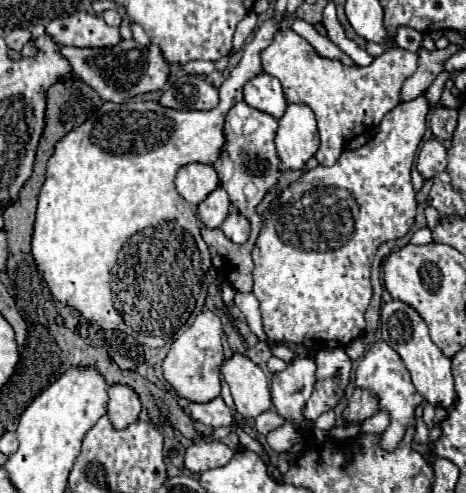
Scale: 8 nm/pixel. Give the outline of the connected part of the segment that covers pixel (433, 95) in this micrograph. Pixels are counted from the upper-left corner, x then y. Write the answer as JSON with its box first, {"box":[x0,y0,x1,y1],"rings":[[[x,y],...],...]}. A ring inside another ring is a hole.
{"box":[425,71,449,105],"rings":[[[443,71],[443,73],[439,73],[437,75],[437,79],[433,81],[433,85],[427,89],[427,93],[425,93],[425,97],[429,99],[429,103],[431,105],[437,105],[439,103],[439,99],[441,99],[441,93],[443,93],[443,87],[445,87],[445,81],[449,79],[449,73],[447,71]]]}

